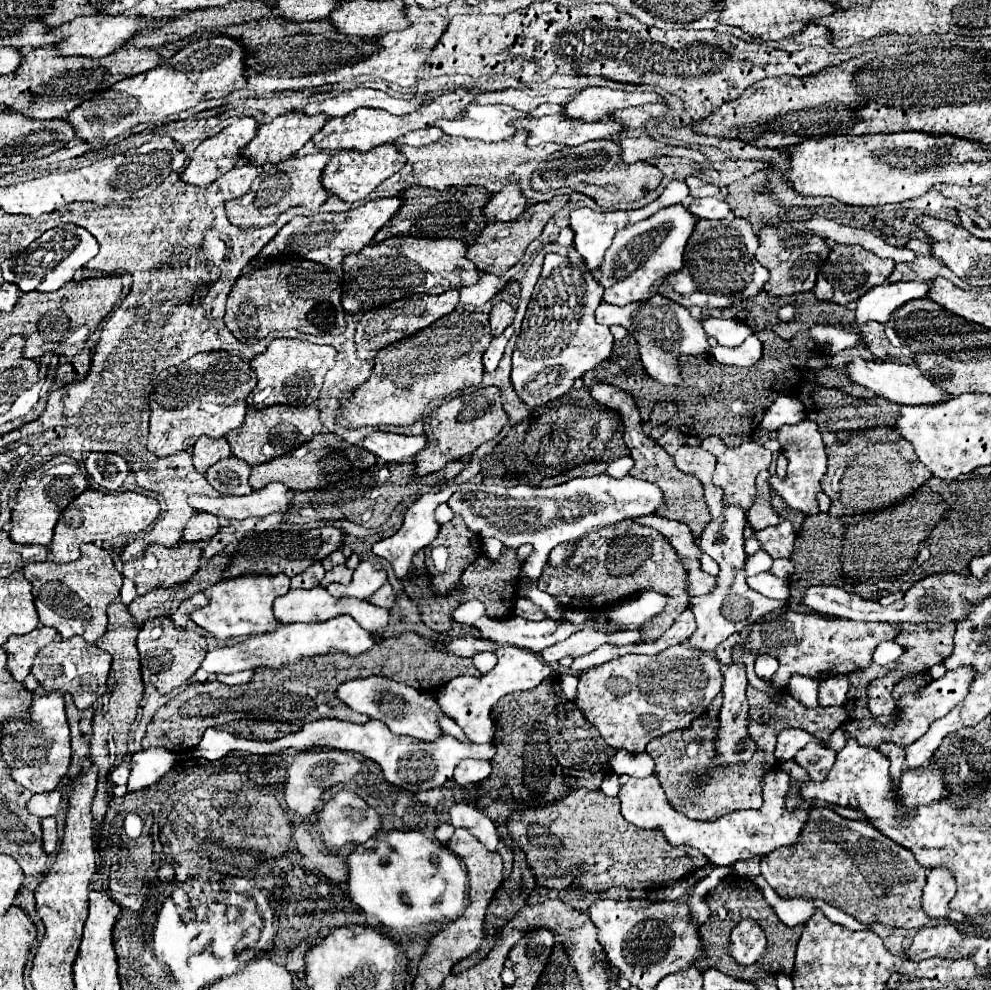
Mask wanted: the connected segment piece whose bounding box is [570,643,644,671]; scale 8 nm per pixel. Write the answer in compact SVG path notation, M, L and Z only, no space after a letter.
M644 643L638 645L626 645L626 647L618 647L618 645L602 645L598 649L594 649L588 655L582 655L578 659L574 659L574 663L570 665L572 671L586 671L590 667L598 667L602 663L608 663L620 655L628 655L628 653L644 653Z

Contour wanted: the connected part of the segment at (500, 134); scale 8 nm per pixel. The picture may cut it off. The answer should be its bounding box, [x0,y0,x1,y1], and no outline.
[434,105,522,141]

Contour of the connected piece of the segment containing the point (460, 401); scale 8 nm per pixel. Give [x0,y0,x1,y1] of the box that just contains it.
[414,387,508,477]

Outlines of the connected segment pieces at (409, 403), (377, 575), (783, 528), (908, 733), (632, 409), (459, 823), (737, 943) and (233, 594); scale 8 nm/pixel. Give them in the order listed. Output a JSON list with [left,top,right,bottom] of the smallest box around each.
[[338,311,492,427],[326,561,386,599],[754,521,796,559],[824,667,972,751],[590,383,710,539],[450,803,500,851],[730,919,766,965],[190,573,290,643]]

